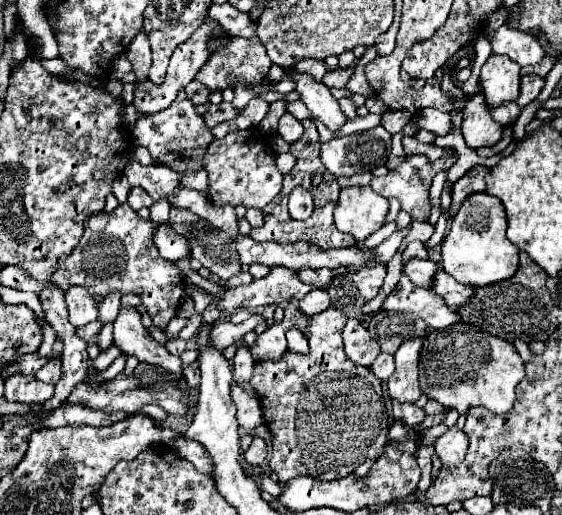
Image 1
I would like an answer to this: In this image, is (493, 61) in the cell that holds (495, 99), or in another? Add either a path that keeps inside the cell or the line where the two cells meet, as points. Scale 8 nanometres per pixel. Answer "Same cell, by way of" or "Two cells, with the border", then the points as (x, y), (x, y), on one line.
Same cell, by way of (500, 79)

